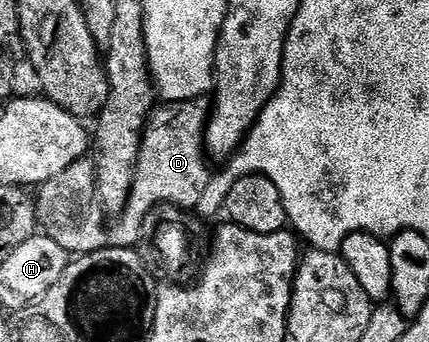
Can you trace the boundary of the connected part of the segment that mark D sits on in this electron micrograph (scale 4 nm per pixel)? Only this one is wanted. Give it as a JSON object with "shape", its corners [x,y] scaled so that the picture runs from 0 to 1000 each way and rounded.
{"shape":[[[464,289],[457,295],[389,295],[385,301],[371,304],[350,330],[350,345],[340,351],[340,374],[331,383],[331,427],[322,442],[322,471],[317,491],[317,515],[312,520],[310,550],[303,556],[303,585],[294,596],[294,611],[289,620],[289,640],[303,655],[303,670],[266,670],[254,681],[224,637],[217,635],[219,611],[224,623],[224,579],[219,573],[219,488],[207,468],[189,465],[161,482],[149,500],[140,500],[135,512],[121,512],[121,523],[112,523],[103,538],[86,544],[84,573],[77,579],[79,591],[79,629],[84,637],[84,658],[91,673],[112,696],[131,699],[131,711],[140,711],[140,722],[149,722],[156,743],[163,746],[189,746],[193,740],[219,740],[226,728],[245,728],[249,722],[263,719],[270,728],[298,728],[319,719],[319,705],[329,699],[331,681],[331,643],[347,629],[350,620],[366,614],[371,605],[380,602],[406,602],[413,611],[427,617],[450,617],[457,605],[457,594],[466,594],[466,570],[476,570],[476,547],[485,547],[490,520],[494,515],[494,494],[480,485],[480,471],[485,474],[485,316],[480,319],[483,298],[478,292]]]}

